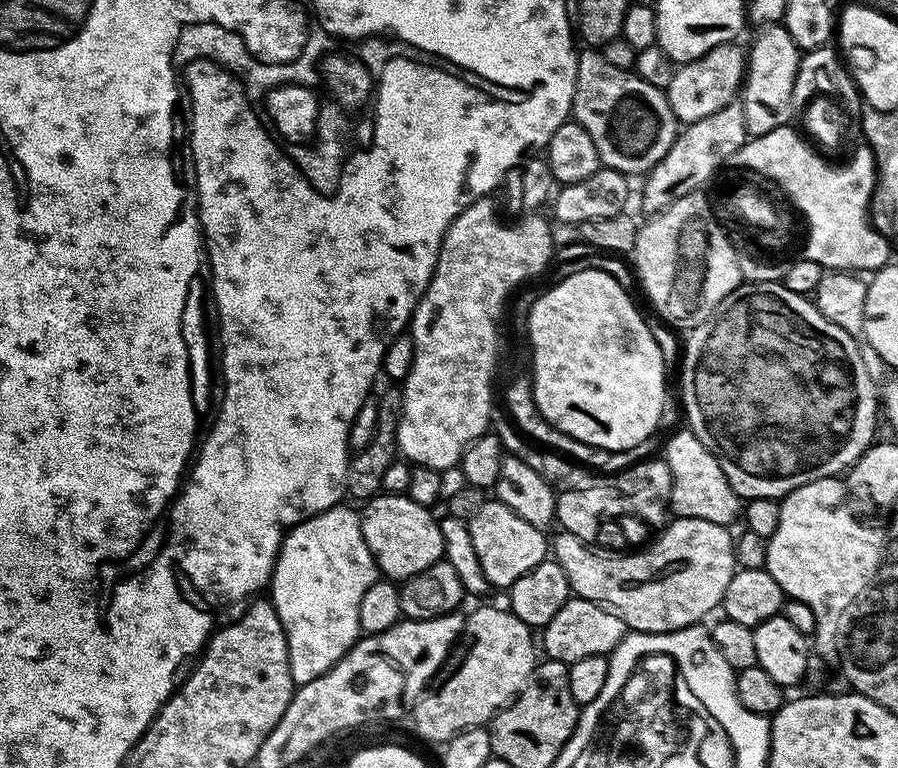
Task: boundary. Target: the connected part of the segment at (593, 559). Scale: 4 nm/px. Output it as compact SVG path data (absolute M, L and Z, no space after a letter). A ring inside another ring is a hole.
M685 516L673 519L673 524L669 523L667 527L660 533L661 536L653 542L652 545L649 543L647 546L641 547L639 550L632 550L629 556L619 556L616 552L599 552L596 548L590 548L584 540L576 537L574 534L568 531L557 531L557 536L554 535L550 540L550 552L551 555L558 562L558 566L562 566L563 572L566 574L568 579L568 586L573 597L582 600L593 600L596 604L603 604L616 612L620 617L624 619L625 625L631 631L634 632L679 632L681 628L691 628L701 623L700 619L703 616L708 616L712 611L719 609L724 602L724 595L726 594L726 586L730 586L730 578L738 567L735 560L734 536L728 532L729 529L722 524L715 524L714 522L706 522L702 518L686 518Z

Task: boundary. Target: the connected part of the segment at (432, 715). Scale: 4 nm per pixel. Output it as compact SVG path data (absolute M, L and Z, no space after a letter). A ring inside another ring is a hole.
M507 607L476 608L467 613L464 621L464 631L449 652L444 665L432 677L426 691L417 699L411 709L410 717L416 723L416 732L424 740L429 740L437 746L452 740L459 732L468 728L478 728L487 725L497 712L508 707L524 688L524 683L530 678L532 669L538 663L538 644L532 641L533 629L528 627L522 618L518 618Z

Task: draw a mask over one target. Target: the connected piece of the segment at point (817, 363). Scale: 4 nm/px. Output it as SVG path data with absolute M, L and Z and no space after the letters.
M780 282L741 283L719 304L714 314L710 314L706 323L691 329L687 336L688 341L685 344L683 341L682 344L684 369L680 372L680 392L684 395L684 412L688 415L687 427L700 439L702 446L706 446L706 450L710 450L710 454L718 458L722 474L726 474L730 486L734 486L736 493L745 501L754 498L780 500L798 490L798 486L806 486L806 482L818 482L818 478L827 476L839 477L845 470L851 469L861 454L872 447L877 439L878 388L867 373L868 364L860 353L861 345L857 337L824 316L805 293L790 290Z

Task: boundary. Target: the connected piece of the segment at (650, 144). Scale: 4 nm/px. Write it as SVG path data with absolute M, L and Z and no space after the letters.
M584 51L579 53L576 61L576 93L572 99L571 119L581 124L590 138L594 138L594 146L598 146L598 158L603 167L623 172L629 178L635 178L639 172L651 172L655 164L666 158L678 135L678 121L672 112L667 91L650 86L650 82L642 82L635 71L623 72L618 70L618 66L610 66L610 62L606 62L599 51Z

